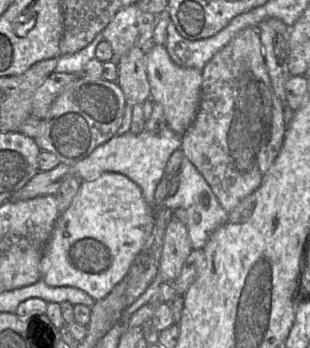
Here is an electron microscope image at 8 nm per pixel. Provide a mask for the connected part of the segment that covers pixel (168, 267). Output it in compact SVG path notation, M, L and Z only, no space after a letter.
M172 215L166 225L159 261L159 272L164 281L174 282L180 275L184 262L192 250L193 247L186 225Z

